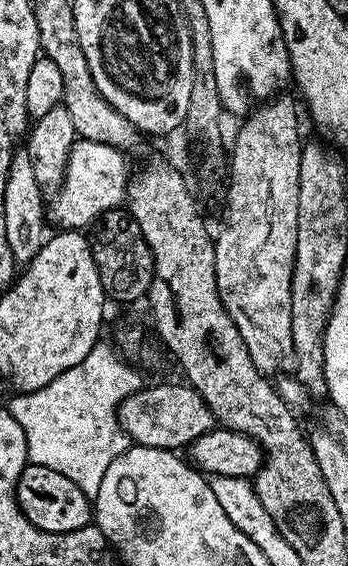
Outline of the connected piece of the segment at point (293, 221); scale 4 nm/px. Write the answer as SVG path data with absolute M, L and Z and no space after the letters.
M284 93L257 105L241 121L245 122L236 139L231 139L226 175L228 207L224 227L214 238L220 299L250 352L250 360L265 376L291 375L296 368L290 332L290 284L298 248L302 137L297 99Z

